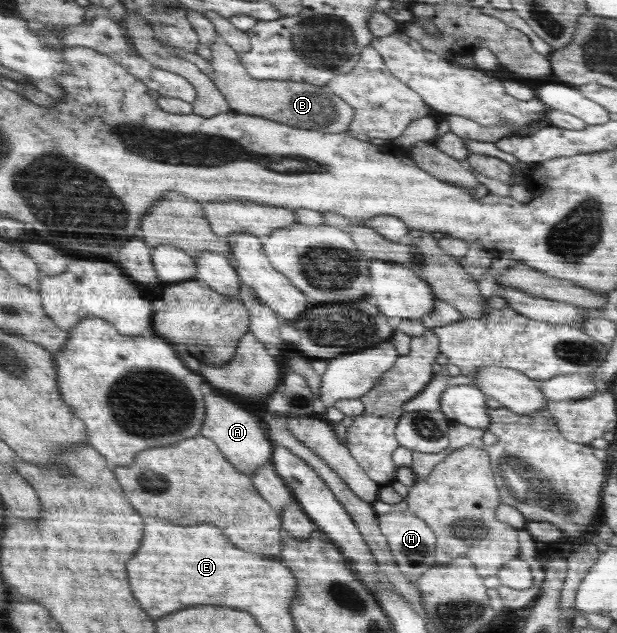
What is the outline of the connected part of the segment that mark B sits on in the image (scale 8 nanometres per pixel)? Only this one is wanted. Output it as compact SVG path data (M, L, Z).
M217 33L211 47L211 61L206 61L197 53L173 49L173 47L166 49L169 53L196 64L222 92L231 112L271 119L273 122L288 124L289 127L321 131L325 134L345 133L349 129L354 108L340 96L327 91L328 85L318 87L301 81L255 80L241 64L239 54L235 53Z

